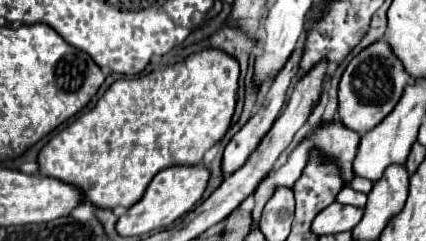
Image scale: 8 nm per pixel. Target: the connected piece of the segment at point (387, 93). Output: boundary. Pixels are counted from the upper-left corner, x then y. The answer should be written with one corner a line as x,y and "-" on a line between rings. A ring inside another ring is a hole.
385,40
365,48
357,58
353,58
343,72
339,84
339,118
343,126
357,134
365,134
373,130
399,102
409,76
405,76
403,68
397,64
397,58
389,52

